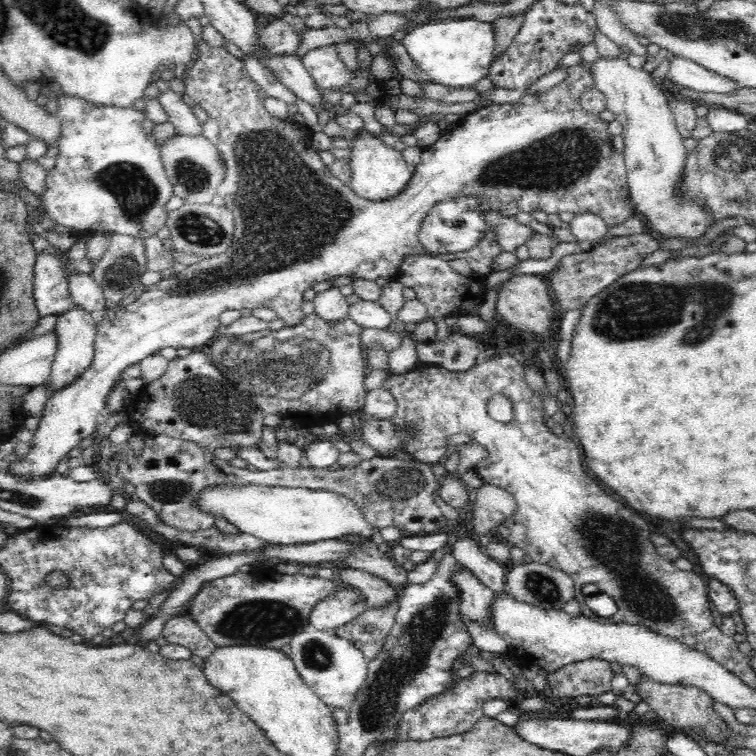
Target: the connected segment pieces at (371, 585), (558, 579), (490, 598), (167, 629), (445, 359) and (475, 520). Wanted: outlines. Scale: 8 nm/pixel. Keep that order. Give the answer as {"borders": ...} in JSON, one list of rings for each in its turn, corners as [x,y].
{"borders":[[[[346,567],[339,572],[340,580],[348,586],[356,586],[367,599],[368,609],[382,609],[398,597],[397,587],[385,580],[368,574],[365,570]]],[[[532,560],[526,564],[516,563],[507,571],[504,590],[517,601],[544,610],[563,610],[564,604],[575,597],[572,576]]],[[[460,566],[454,574],[454,583],[459,587],[459,603],[461,614],[472,622],[482,624],[484,628],[492,630],[490,621],[490,606],[494,602],[495,592],[482,584],[471,570]]],[[[188,614],[170,618],[164,624],[164,630],[160,636],[164,637],[169,644],[179,645],[190,650],[194,656],[208,658],[218,647],[202,630],[202,627]]],[[[454,331],[439,344],[420,346],[421,362],[448,371],[464,372],[473,368],[480,354],[477,338]]],[[[482,483],[473,491],[473,514],[468,521],[473,536],[479,534],[493,536],[496,527],[504,519],[512,516],[517,508],[513,497],[499,486]]]]}

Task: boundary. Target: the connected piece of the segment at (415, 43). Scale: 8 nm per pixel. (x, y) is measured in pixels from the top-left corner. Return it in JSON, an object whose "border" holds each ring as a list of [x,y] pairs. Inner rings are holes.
{"border":[[[446,18],[423,21],[407,29],[403,45],[434,83],[452,88],[471,87],[486,77],[494,58],[495,34],[491,24],[474,18]]]}

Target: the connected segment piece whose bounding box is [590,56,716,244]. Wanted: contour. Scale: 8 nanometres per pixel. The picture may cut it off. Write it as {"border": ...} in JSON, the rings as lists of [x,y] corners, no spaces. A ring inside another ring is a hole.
{"border":[[[626,56],[622,58],[598,58],[591,64],[590,72],[600,92],[604,93],[607,98],[607,109],[614,114],[615,119],[622,125],[622,136],[625,142],[624,159],[627,167],[627,185],[629,186],[629,200],[638,204],[634,206],[644,220],[648,220],[648,230],[654,236],[664,236],[666,240],[672,240],[674,236],[680,238],[692,238],[690,242],[698,244],[698,238],[702,238],[714,224],[714,215],[710,207],[702,202],[702,199],[692,199],[686,191],[682,190],[684,179],[684,169],[686,165],[687,154],[683,138],[678,132],[674,122],[673,112],[670,110],[669,102],[658,88],[658,84],[650,75],[646,68],[637,69],[628,63]]]}

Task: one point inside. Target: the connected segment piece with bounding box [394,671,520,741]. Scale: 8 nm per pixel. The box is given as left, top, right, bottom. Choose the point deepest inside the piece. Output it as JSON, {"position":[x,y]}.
{"position":[457,710]}

